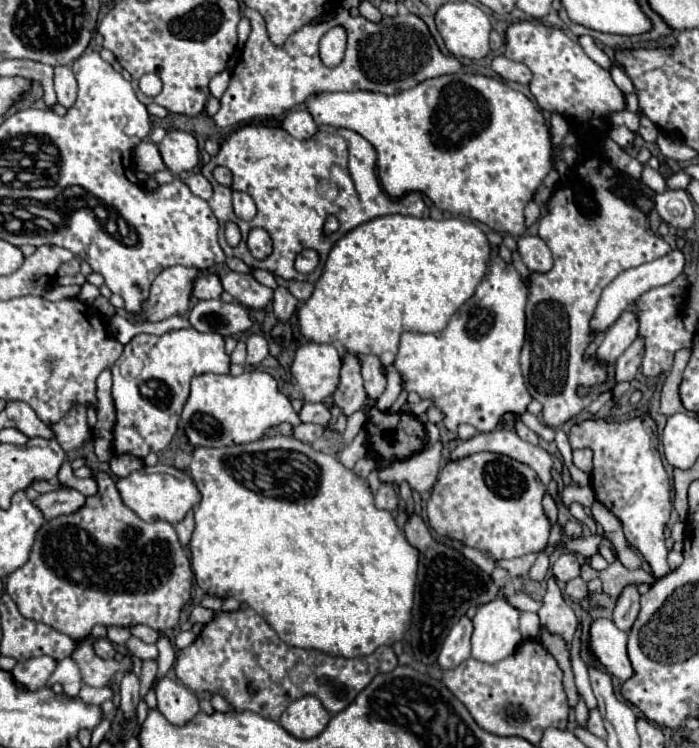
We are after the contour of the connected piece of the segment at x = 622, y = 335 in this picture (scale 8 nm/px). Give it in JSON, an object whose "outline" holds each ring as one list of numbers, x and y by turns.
{"outline":[[627,310,621,314,621,318,605,332,605,340,595,352,595,358,599,364,611,364,615,362,637,338,637,316]]}

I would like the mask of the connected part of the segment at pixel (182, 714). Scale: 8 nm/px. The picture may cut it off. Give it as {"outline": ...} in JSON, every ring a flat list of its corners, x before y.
{"outline":[[163,678,157,686,157,708,171,724,185,724,200,711,198,697,183,684]]}

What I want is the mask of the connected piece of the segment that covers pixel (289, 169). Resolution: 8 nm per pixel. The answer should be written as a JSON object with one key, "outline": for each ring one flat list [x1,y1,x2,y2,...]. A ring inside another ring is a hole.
{"outline":[[247,124,229,136,219,154,211,158,209,164,203,166,201,174,213,184,215,192,209,200,209,206,213,214,219,220,219,226,223,228,227,222,235,222,241,230,243,242,237,248,231,248,221,236,219,244,227,256,241,258,251,268,269,270,275,276,281,276,283,280,307,280,317,282,323,274,323,266,327,260,327,254,331,252,333,244,345,236,355,226,373,220,377,216,385,214,409,214,409,216,429,216,429,208,419,192,409,192,405,198,393,200,379,182,353,182,349,176,349,138,359,138,359,134,347,130,347,128,333,128,333,126,321,126,319,132,309,140,297,140,289,132,285,132,279,126,265,124],[225,166,233,174,231,190,247,192,255,206,257,216,253,220,241,220,233,214,233,204,229,200,229,186,223,186,215,182,213,168],[327,216,339,218,339,230,333,236,323,234,323,224],[251,228,265,228,271,234,273,240,273,254,265,260,255,260,251,252,247,250,247,234],[303,248,313,248,319,252,321,262,311,274,299,274,293,268,295,256]]}

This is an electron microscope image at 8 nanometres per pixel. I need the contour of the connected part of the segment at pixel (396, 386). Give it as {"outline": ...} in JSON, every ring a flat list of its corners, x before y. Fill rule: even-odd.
{"outline":[[389,372,387,374,387,390,385,390,385,394,377,400,377,408,381,408,383,412,399,398,399,394,401,394,401,380,399,380,399,374,397,372]]}

